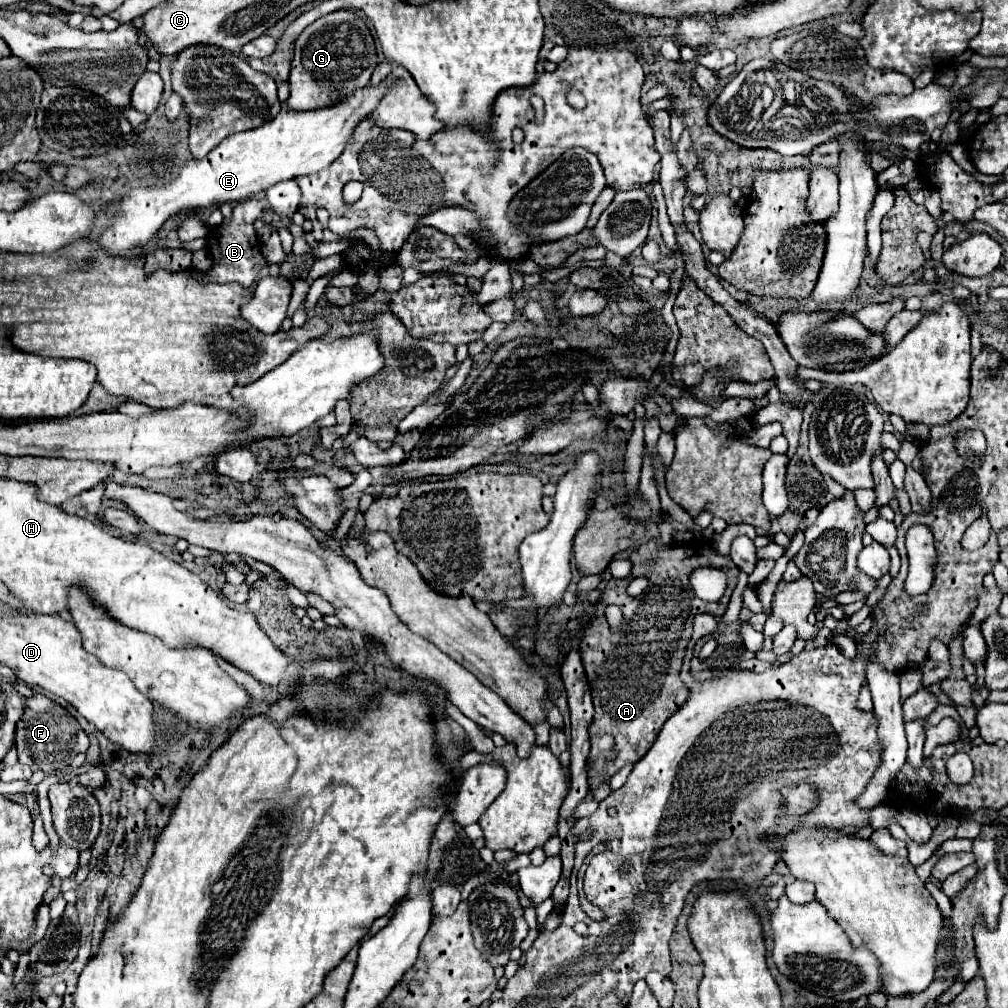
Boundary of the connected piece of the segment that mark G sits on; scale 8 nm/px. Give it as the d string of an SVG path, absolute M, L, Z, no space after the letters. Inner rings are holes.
M339 9L329 15L323 15L311 25L307 25L305 31L295 41L295 57L291 61L291 73L289 73L289 99L285 101L285 107L289 111L315 111L331 107L335 103L343 103L359 89L359 85L369 83L369 77L375 67L377 67L377 51L365 21L351 9Z

